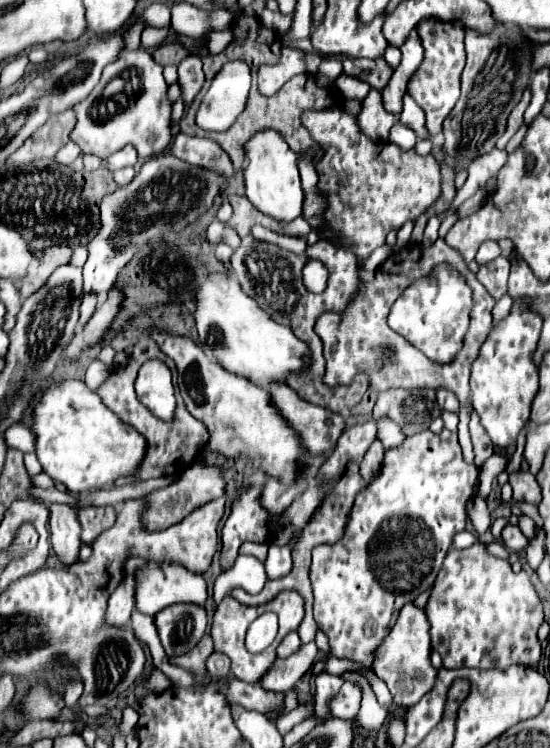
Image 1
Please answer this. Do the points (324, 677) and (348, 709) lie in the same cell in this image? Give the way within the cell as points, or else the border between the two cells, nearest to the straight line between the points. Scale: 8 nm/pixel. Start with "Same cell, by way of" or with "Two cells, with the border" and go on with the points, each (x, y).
Two cells, with the border (330, 717), (327, 704), (331, 702), (332, 697), (335, 697), (335, 694), (338, 693), (338, 691), (340, 691), (341, 686), (347, 680)

